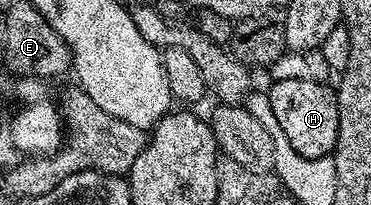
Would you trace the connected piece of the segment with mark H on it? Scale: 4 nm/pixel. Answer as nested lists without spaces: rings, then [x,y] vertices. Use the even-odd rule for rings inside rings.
[[[274,81],[270,86],[266,106],[273,117],[277,117],[277,125],[281,125],[285,137],[289,137],[289,145],[293,145],[301,157],[320,159],[331,155],[337,145],[339,128],[336,92],[332,88],[330,91],[327,83],[317,81]]]

